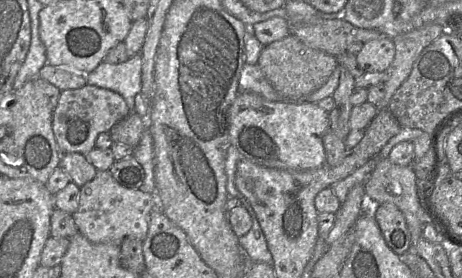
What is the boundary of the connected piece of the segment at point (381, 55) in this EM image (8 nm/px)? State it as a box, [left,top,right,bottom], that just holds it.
[356,36,395,73]

